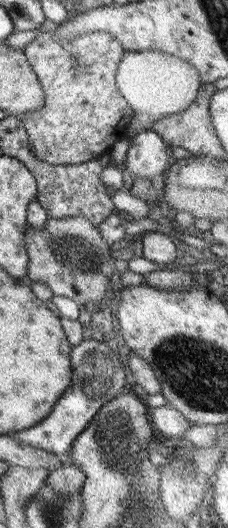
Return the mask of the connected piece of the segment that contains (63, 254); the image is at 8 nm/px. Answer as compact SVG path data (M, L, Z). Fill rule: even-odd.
M71 216L61 218L61 220L47 218L43 230L35 230L31 224L27 224L27 228L23 233L25 233L23 243L25 243L27 255L29 255L27 274L33 282L42 282L54 293L54 296L73 300L81 307L91 307L93 309L99 307L99 302L97 301L101 301L105 297L107 289L111 288L109 284L111 284L111 278L114 276L114 262L113 250L101 236L95 224L81 216Z

